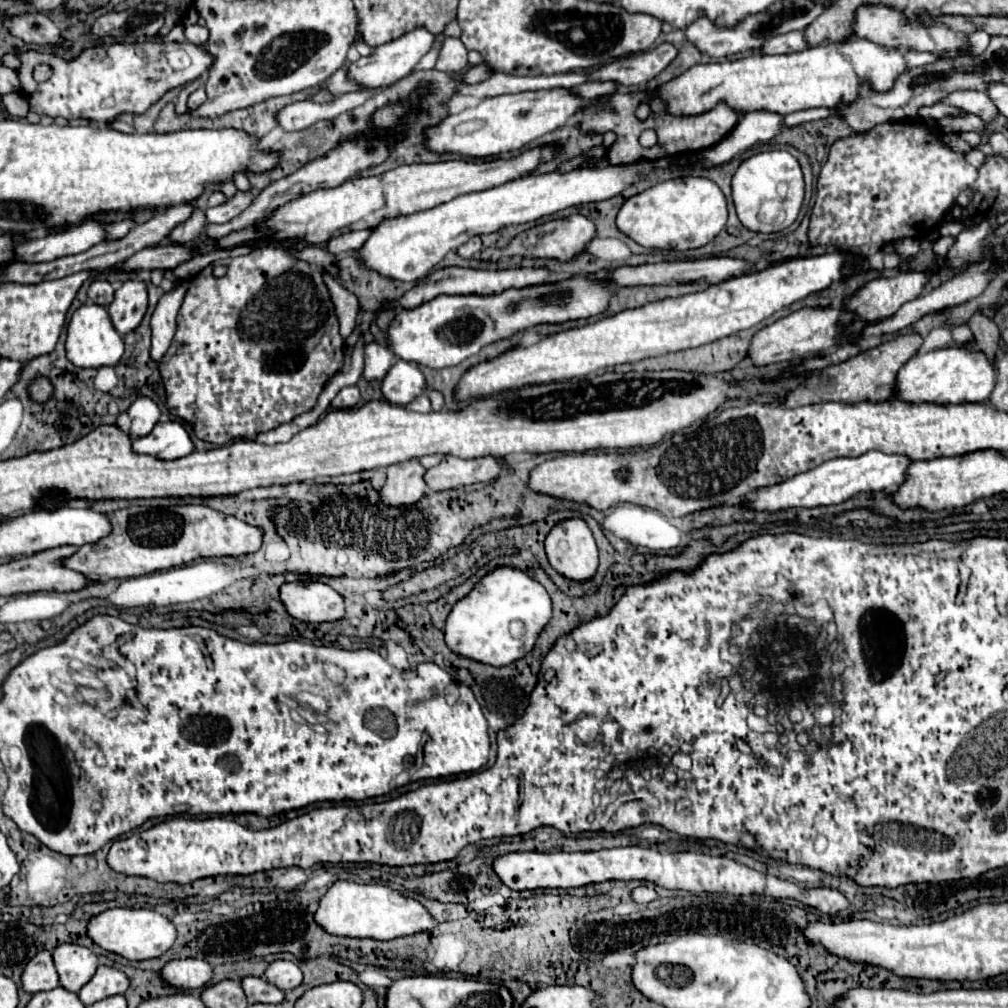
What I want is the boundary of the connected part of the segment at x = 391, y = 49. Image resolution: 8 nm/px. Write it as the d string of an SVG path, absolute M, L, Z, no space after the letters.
M415 27L413 31L401 35L399 39L377 47L371 57L359 57L355 61L355 65L351 65L351 77L355 77L355 81L365 85L365 89L393 85L395 81L399 81L399 79L403 79L405 75L411 73L411 69L421 61L421 57L431 51L435 39L437 39L435 33L427 31L425 27Z

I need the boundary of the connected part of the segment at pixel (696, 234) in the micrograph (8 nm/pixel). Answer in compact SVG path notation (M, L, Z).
M677 177L629 197L617 213L617 227L635 243L649 249L687 251L707 245L727 221L721 189L703 177Z

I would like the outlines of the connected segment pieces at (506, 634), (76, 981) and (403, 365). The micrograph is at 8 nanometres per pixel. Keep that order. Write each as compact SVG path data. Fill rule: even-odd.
M495 567L463 599L459 599L453 605L445 623L445 641L453 651L461 653L463 657L471 657L475 661L483 661L495 667L509 665L511 661L525 657L533 649L539 631L545 627L549 619L551 619L551 599L541 583L537 583L533 577L529 577L525 571L517 567Z
M63 943L53 951L53 961L59 973L59 983L61 987L79 993L79 989L89 983L93 977L99 961L97 955L81 945L73 943Z
M397 361L381 383L385 399L393 405L407 405L425 391L425 377L415 363Z

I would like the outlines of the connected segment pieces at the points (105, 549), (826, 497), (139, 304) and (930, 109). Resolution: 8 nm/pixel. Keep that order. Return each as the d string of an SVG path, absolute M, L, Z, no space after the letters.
M131 505L109 513L111 533L97 543L81 545L77 553L61 561L79 573L95 573L99 579L111 577L141 577L153 571L171 569L199 557L225 557L245 555L261 547L263 531L247 525L231 515L223 515L205 505L169 505L147 507Z
M867 451L853 459L835 459L825 461L823 465L811 469L811 473L801 473L799 477L791 477L791 481L783 481L783 485L773 485L771 489L759 489L753 497L747 497L743 503L755 511L777 511L789 507L819 507L819 505L835 505L843 503L857 493L863 491L887 491L893 485L905 483L905 473L913 461L907 455L899 453L883 453L883 451Z
M139 279L125 281L115 291L115 299L109 305L111 321L121 335L131 333L141 323L145 311L147 311L147 285Z
M925 105L917 111L917 119L925 121L925 119L941 119L945 115L965 115L965 111L961 109L955 109L955 107L949 107L949 105Z

